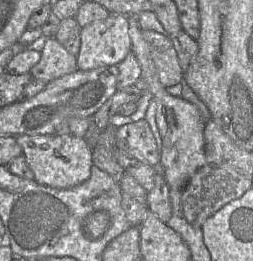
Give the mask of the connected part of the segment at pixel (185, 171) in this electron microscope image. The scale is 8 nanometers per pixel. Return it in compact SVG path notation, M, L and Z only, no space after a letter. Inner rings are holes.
M128 16L128 20L132 52L139 61L142 71L140 83L150 91L152 100L157 106L156 124L162 139L160 164L157 170L161 171L170 188L183 190L192 175L205 163L206 121L194 104L168 93L167 88L159 80L150 48L142 36L137 16Z

